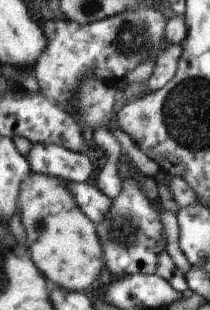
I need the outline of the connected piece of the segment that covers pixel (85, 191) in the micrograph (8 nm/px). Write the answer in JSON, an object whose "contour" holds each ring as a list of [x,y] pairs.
{"contour":[[[90,181],[86,183],[68,182],[70,182],[72,195],[75,196],[76,203],[82,208],[84,214],[94,223],[102,223],[113,206],[113,200],[106,194],[102,194],[96,186],[92,186]]]}

